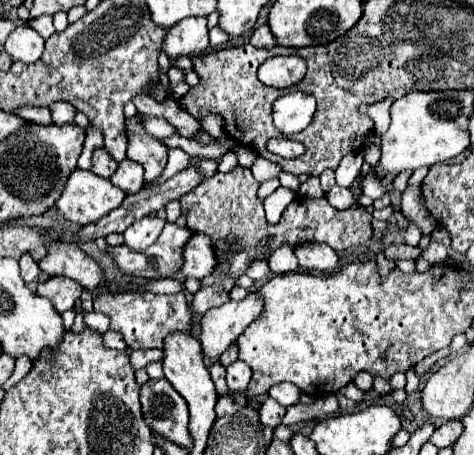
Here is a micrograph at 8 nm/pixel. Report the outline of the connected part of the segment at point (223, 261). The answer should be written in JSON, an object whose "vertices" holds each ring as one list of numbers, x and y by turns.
{"vertices":[[236,166,226,174,218,172,216,176,200,182,198,188,180,198,182,214,188,220,188,228,206,234,212,240,212,248,218,260,214,272,202,278,202,286,192,298,192,310,200,316,208,312,208,308,228,302,230,290,234,288,236,280,250,268,252,260,270,258,270,254,282,244,296,248,308,242,320,242,320,244,324,242,334,252,340,252,346,248,362,246,370,242,374,236,372,214,368,214,358,204,346,210,336,210,324,198,308,198,308,196,296,198,288,206,286,214,282,214,278,224,268,224,263,201,258,200,256,196,258,186,260,184,254,180,250,168]]}

